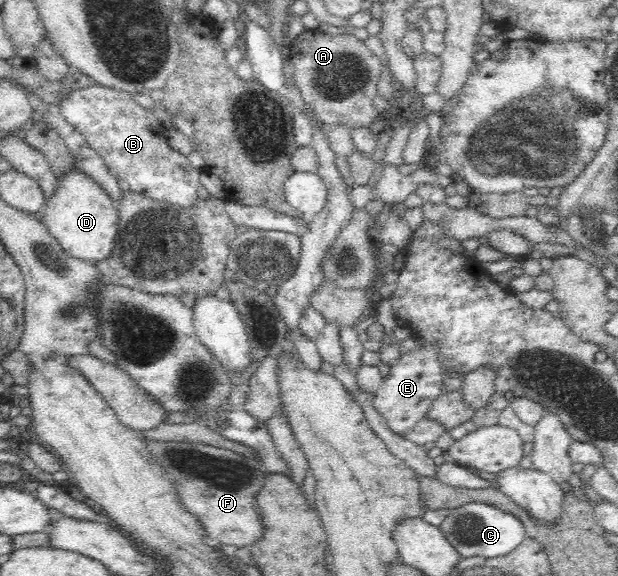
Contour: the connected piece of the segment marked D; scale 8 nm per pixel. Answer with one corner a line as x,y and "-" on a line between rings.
79,169
71,170
57,180
54,193
43,206
42,221
65,253
93,264
110,257
118,235
118,209
111,197
101,185

